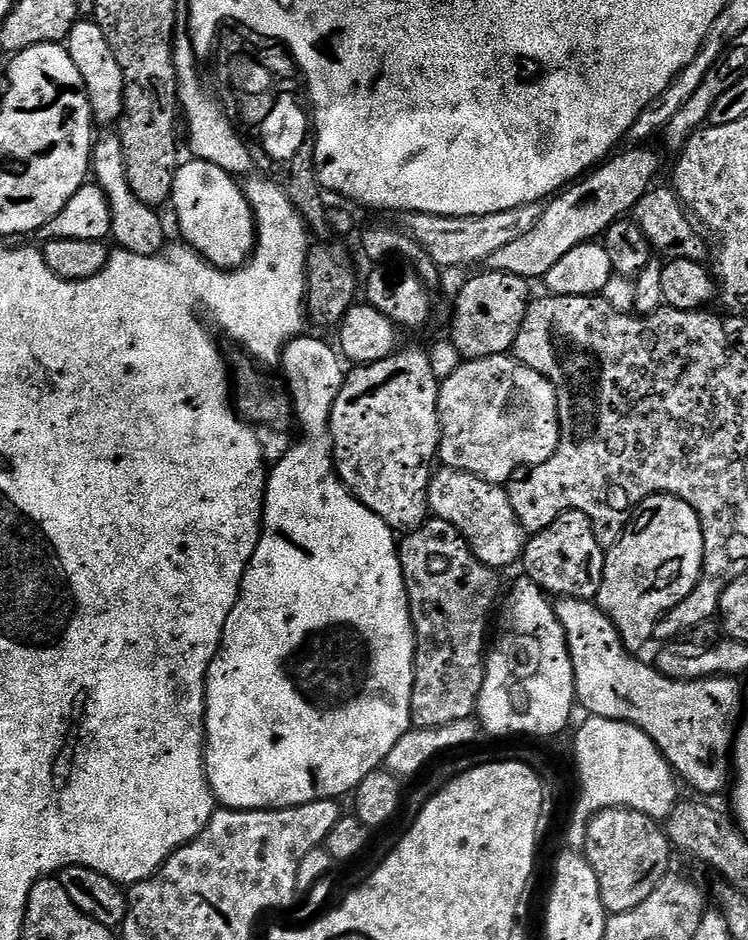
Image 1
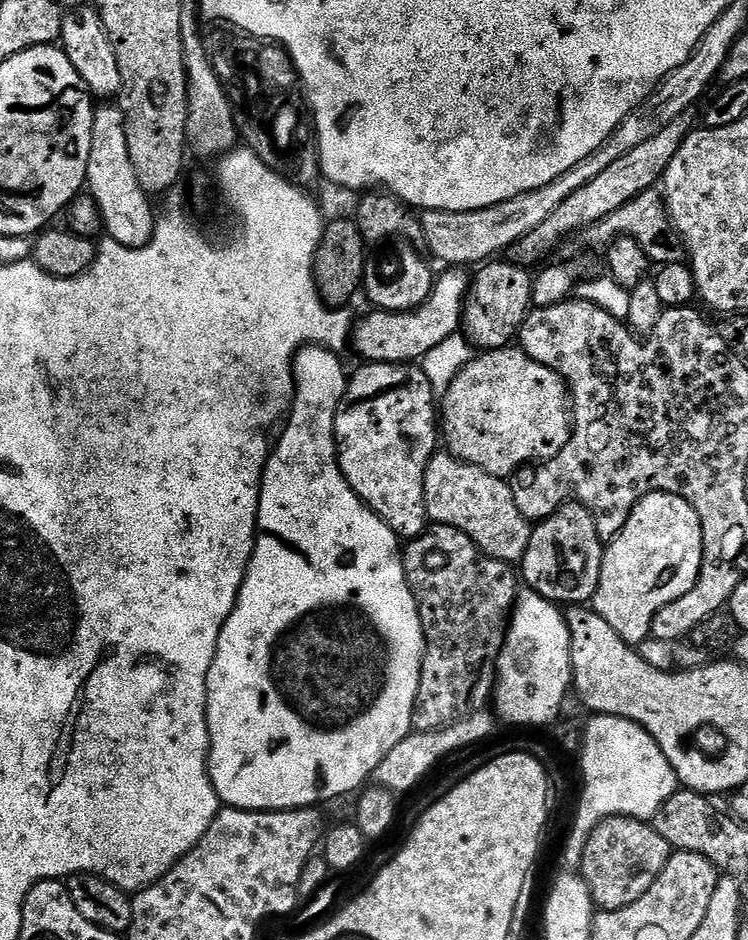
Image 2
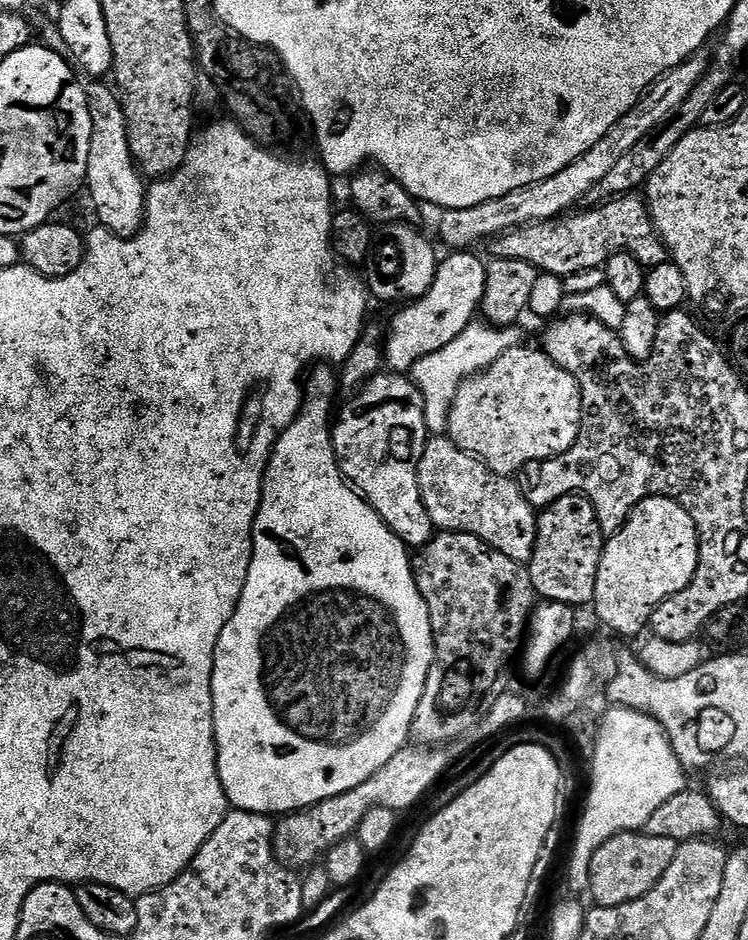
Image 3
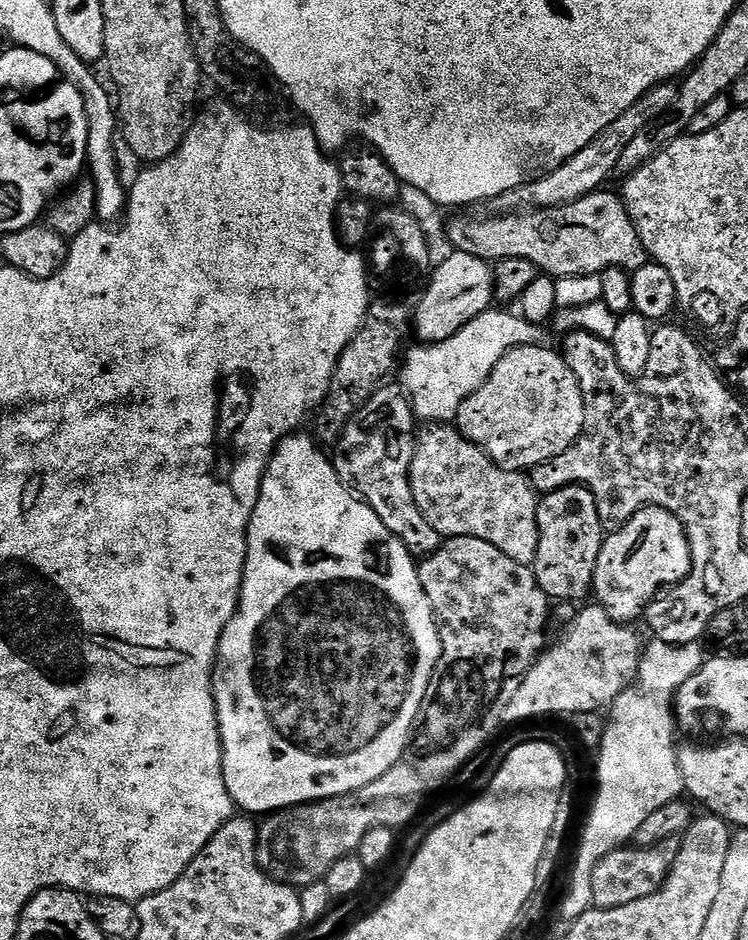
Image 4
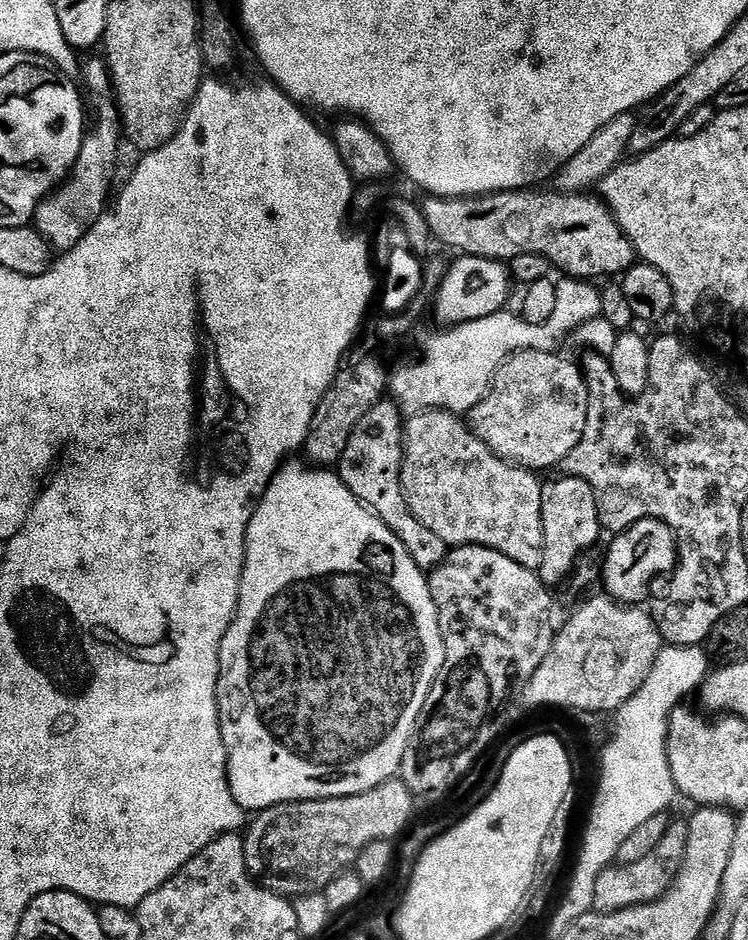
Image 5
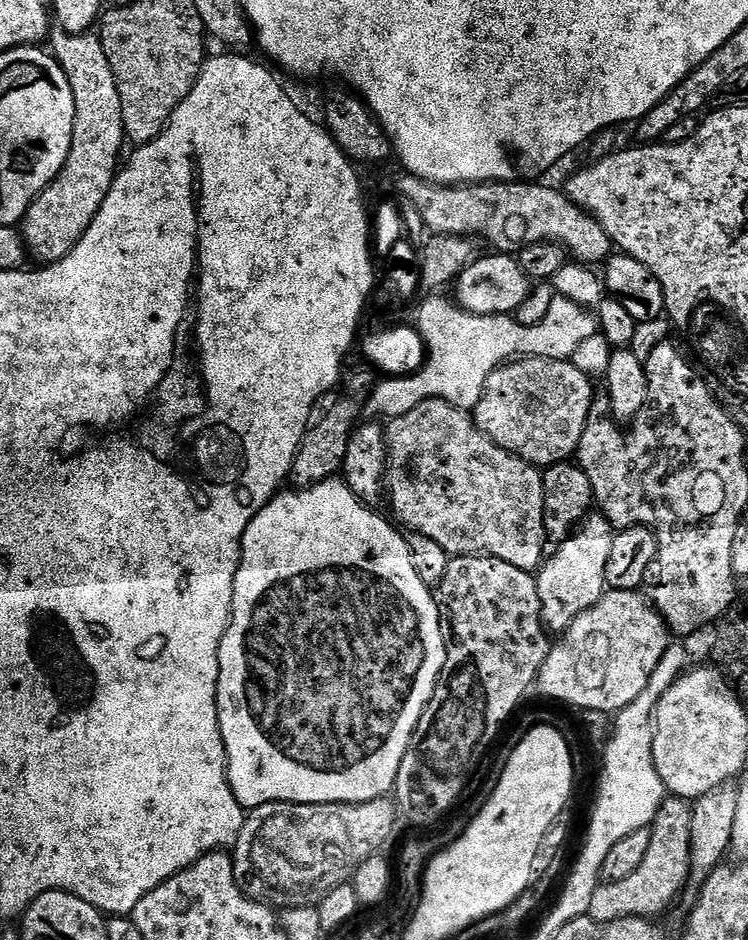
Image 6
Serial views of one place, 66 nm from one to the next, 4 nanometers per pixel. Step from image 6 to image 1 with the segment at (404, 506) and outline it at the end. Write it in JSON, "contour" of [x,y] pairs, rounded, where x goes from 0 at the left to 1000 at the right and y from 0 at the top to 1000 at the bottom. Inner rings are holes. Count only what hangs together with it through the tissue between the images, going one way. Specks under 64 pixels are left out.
{"contour":[[[590,497],[579,501],[572,518],[572,538],[576,548],[602,555],[620,570],[628,585],[646,600],[672,606],[701,590],[703,567],[682,538],[678,518],[656,515],[627,502]]]}

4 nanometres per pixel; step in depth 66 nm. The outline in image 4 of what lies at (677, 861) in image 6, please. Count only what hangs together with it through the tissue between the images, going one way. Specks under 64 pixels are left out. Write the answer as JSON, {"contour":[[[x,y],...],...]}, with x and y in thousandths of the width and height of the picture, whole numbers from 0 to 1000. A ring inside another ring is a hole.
{"contour":[[[894,891],[880,896],[868,902],[852,902],[849,900],[836,900],[822,902],[816,909],[810,909],[794,921],[791,931],[791,962],[799,966],[820,966],[821,964],[837,964],[837,960],[853,960],[853,955],[864,955],[874,951],[888,940],[888,935],[896,930],[896,921],[901,921],[901,913],[906,913],[909,894]]]}

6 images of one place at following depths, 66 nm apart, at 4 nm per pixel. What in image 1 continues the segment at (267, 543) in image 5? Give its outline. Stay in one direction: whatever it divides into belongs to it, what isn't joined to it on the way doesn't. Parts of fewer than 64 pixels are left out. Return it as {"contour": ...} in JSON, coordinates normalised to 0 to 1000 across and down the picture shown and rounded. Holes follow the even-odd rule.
{"contour":[[[412,356],[394,357],[380,370],[377,380],[377,393],[380,391],[380,400],[385,403],[382,413],[393,433],[393,447],[397,452],[401,450],[401,464],[406,468],[388,473],[381,479],[380,486],[365,498],[362,495],[357,503],[348,576],[340,585],[340,594],[334,594],[316,644],[313,649],[307,649],[307,657],[302,657],[294,689],[281,704],[278,720],[273,723],[273,821],[278,824],[285,848],[298,859],[324,864],[392,860],[421,851],[460,849],[464,843],[465,846],[475,844],[484,828],[504,820],[517,810],[532,785],[537,785],[537,781],[543,781],[551,773],[556,676],[545,648],[532,574],[527,563],[515,553],[505,551],[505,547],[496,545],[484,533],[477,532],[469,521],[455,512],[455,505],[449,502],[449,491],[444,488],[441,440],[460,410],[463,387],[445,367],[443,370],[436,363]]]}

